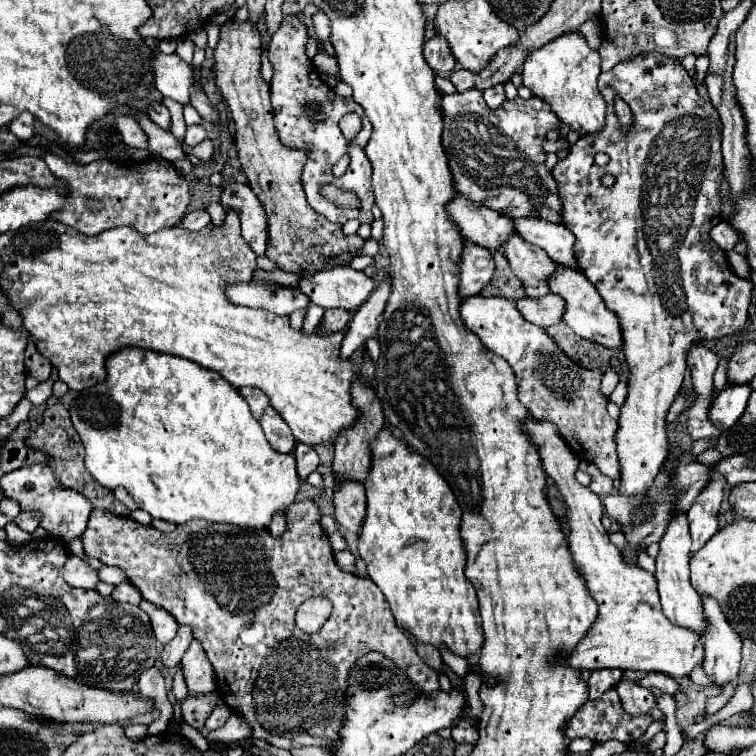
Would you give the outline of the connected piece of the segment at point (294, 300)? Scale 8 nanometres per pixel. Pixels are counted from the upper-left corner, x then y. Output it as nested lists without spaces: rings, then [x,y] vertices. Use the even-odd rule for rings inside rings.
[[[264,283],[226,285],[226,297],[234,305],[266,309],[266,311],[278,313],[282,317],[288,317],[294,309],[308,311],[308,303],[310,303],[310,299],[296,287],[270,289]]]

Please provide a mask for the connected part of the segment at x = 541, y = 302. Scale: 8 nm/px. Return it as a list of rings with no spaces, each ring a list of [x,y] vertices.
[[[548,293],[546,297],[540,299],[530,299],[530,297],[522,297],[516,301],[516,309],[522,311],[522,317],[542,329],[556,325],[562,321],[562,309],[564,309],[564,301],[562,297]]]

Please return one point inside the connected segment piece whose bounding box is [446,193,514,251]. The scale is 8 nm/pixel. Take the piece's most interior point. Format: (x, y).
(483, 226)

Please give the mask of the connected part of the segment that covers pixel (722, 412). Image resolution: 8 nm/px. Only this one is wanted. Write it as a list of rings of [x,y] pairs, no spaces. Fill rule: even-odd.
[[[748,383],[746,385],[730,385],[724,391],[720,391],[710,409],[712,423],[718,425],[722,431],[730,429],[742,417],[750,393],[752,393],[752,389]]]

